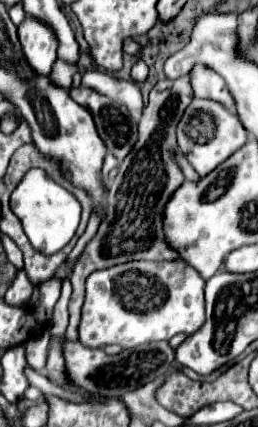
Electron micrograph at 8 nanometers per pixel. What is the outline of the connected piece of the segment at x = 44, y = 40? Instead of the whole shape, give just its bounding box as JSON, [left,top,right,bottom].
[18,16,58,76]

